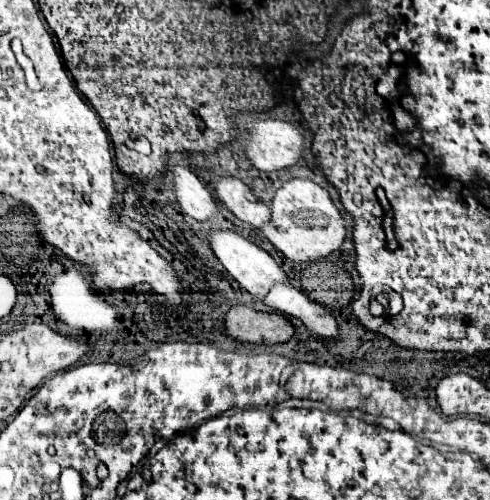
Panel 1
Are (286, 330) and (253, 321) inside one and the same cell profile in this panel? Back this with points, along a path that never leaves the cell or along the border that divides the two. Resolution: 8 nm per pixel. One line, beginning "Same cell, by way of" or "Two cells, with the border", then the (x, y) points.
Same cell, by way of (269, 325)

